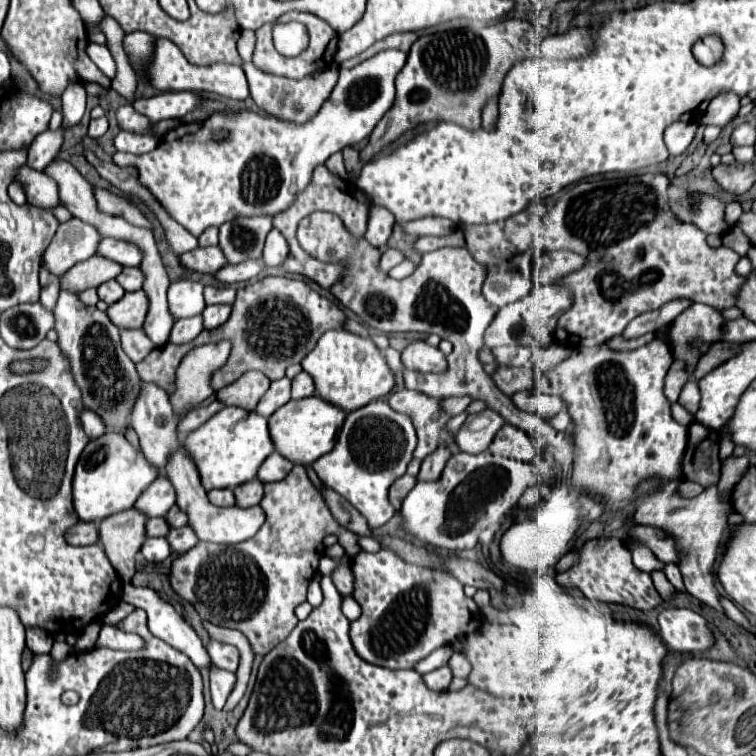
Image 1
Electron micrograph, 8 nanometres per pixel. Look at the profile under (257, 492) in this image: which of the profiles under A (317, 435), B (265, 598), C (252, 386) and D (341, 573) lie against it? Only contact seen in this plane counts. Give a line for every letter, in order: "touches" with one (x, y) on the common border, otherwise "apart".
A: apart
B: touches (263, 493)
C: apart
D: apart

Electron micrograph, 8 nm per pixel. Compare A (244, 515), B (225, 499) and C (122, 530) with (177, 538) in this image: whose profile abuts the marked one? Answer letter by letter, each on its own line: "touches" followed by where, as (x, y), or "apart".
A: touches (193, 531)
B: apart
C: apart

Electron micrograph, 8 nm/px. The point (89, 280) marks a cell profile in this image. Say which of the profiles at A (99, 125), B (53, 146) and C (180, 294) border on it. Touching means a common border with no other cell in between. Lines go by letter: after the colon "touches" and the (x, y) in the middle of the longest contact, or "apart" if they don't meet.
A: apart
B: apart
C: apart

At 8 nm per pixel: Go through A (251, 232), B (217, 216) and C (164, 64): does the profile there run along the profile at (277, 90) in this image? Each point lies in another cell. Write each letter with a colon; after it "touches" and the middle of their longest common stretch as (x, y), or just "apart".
A: apart
B: touches (308, 119)
C: touches (246, 80)

